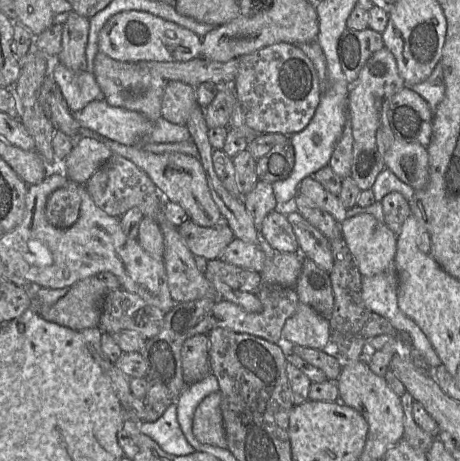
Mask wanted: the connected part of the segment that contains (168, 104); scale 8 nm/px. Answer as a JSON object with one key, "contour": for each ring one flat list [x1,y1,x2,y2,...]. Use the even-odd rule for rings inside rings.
{"contour":[[167,81,161,101,161,116,176,125,185,125,197,105,195,88,180,81]]}

